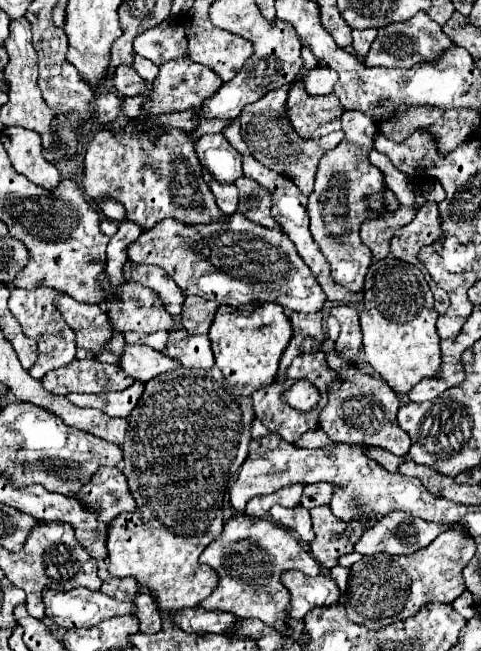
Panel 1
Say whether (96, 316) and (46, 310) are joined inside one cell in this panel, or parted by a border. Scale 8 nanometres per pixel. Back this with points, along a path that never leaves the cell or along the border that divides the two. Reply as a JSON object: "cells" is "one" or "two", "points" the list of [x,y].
{"cells":"two","points":[[59,294],[56,295],[55,304],[60,310],[64,321],[74,331],[77,348]]}

